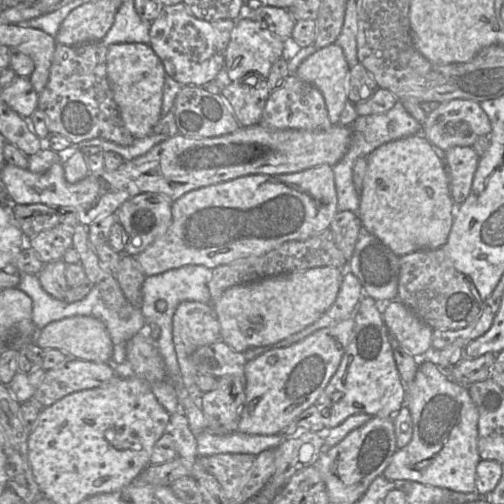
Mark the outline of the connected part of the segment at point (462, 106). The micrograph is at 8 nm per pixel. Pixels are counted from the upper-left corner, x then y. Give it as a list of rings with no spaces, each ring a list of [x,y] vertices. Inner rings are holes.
[[[453,99],[440,103],[437,109],[427,115],[422,124],[423,135],[440,153],[456,146],[473,146],[482,135],[490,135],[492,125],[480,104],[469,99]]]

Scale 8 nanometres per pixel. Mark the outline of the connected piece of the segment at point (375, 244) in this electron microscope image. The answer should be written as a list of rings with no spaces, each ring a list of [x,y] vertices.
[[[362,227],[356,242],[352,257],[349,259],[347,269],[344,271],[343,280],[333,305],[325,314],[313,324],[302,331],[295,333],[288,338],[275,344],[252,348],[244,352],[245,359],[251,361],[273,349],[289,347],[310,336],[314,332],[336,325],[337,323],[353,316],[364,295],[371,297],[380,305],[398,300],[398,280],[399,280],[399,256],[394,254],[377,237],[369,233]]]

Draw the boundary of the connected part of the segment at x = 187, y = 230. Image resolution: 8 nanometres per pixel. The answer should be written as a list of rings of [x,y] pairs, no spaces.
[[[330,165],[282,175],[247,175],[193,190],[173,201],[172,223],[167,231],[135,257],[146,276],[186,265],[202,265],[212,270],[248,257],[262,256],[288,241],[311,238],[329,229],[337,212],[334,171]]]

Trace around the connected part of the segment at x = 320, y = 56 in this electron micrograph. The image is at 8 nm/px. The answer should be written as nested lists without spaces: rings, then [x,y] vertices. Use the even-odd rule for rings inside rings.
[[[331,44],[309,55],[295,73],[297,77],[321,91],[332,125],[340,125],[340,115],[348,101],[349,70],[342,48]]]

